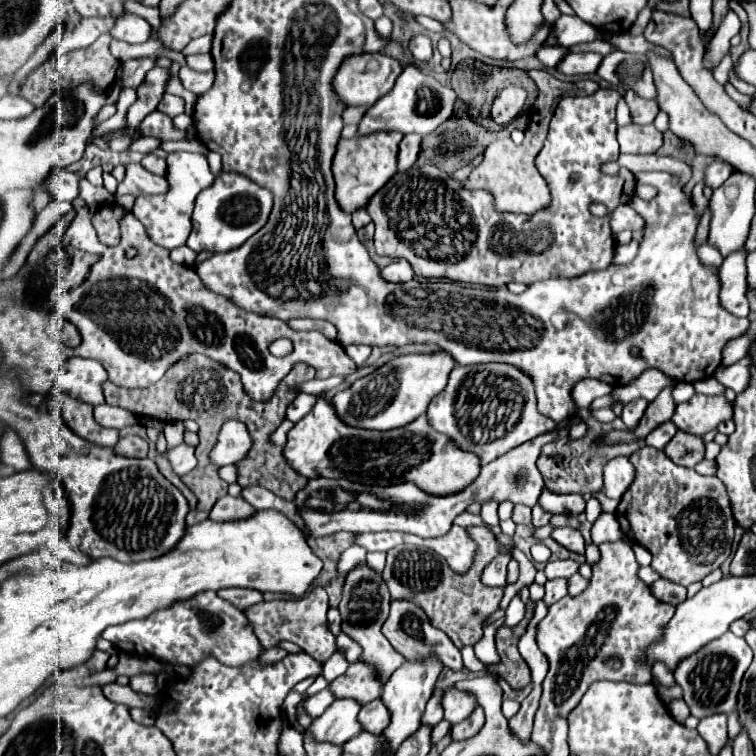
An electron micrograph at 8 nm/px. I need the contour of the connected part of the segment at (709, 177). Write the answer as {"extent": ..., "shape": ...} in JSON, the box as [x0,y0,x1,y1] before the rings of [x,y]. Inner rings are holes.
{"extent":[704,160,732,188],"shape":[[[714,160],[714,162],[706,168],[706,176],[704,176],[706,186],[718,188],[718,186],[722,186],[722,184],[728,180],[730,174],[732,174],[732,166],[728,166],[728,164],[722,162],[722,160]]]}

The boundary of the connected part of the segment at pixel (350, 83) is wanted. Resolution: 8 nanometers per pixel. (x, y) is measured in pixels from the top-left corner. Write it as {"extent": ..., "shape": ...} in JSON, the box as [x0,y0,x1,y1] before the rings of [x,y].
{"extent":[334,54,402,106],"shape":[[[364,54],[364,56],[352,56],[348,58],[336,78],[334,78],[334,90],[338,92],[340,100],[344,100],[346,106],[372,106],[378,98],[382,98],[388,90],[394,88],[396,78],[402,74],[402,64],[386,54]]]}

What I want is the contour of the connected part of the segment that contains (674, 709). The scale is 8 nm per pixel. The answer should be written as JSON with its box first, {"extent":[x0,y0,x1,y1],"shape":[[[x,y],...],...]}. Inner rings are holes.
{"extent":[668,700,690,724],"shape":[[[672,700],[670,706],[668,706],[668,710],[680,724],[690,716],[690,710],[688,710],[688,706],[686,706],[684,700]]]}

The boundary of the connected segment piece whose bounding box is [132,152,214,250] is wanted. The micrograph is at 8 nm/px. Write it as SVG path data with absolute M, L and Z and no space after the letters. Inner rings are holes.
M172 152L168 154L168 174L166 180L170 182L168 194L160 196L142 196L134 202L132 214L146 226L148 236L158 244L168 250L184 246L188 236L190 236L190 216L194 210L194 200L196 196L212 186L214 174L208 166L208 160L204 154L192 154L192 152Z

